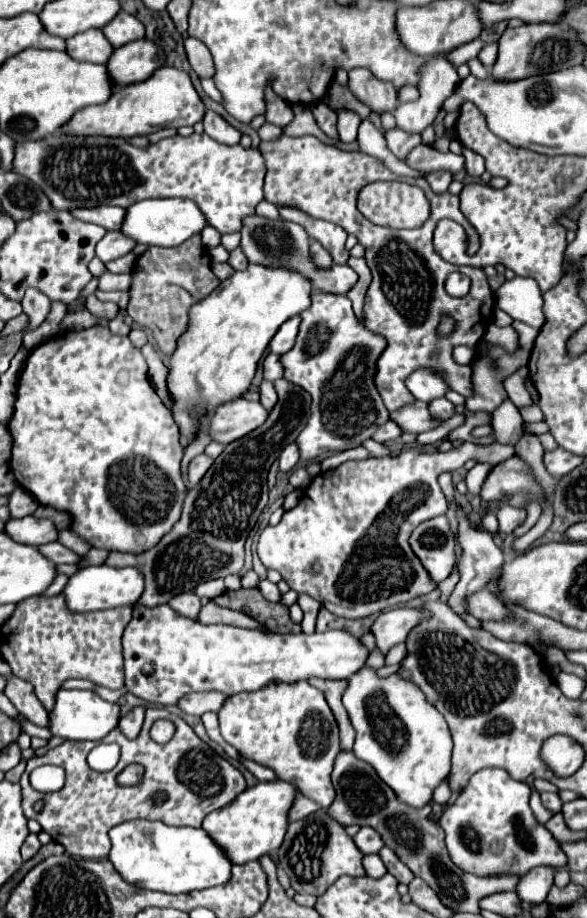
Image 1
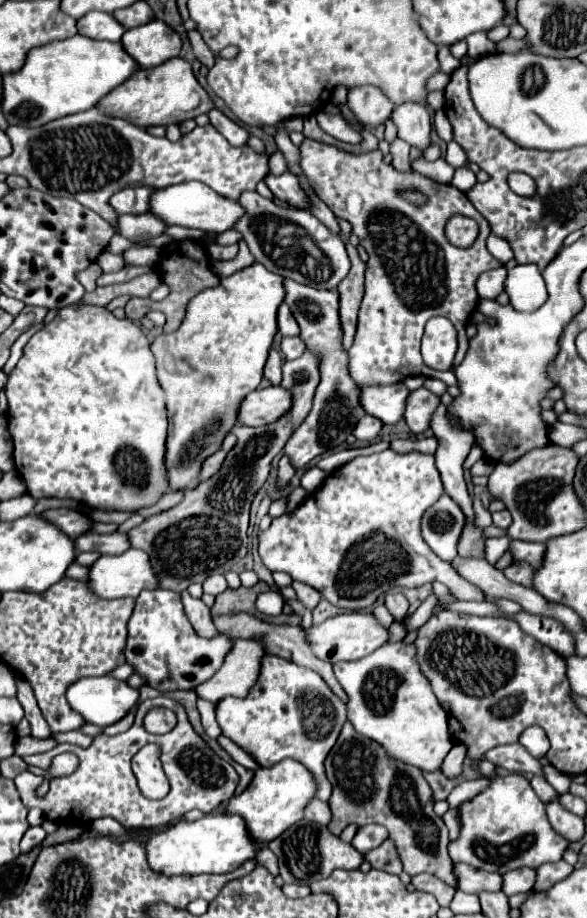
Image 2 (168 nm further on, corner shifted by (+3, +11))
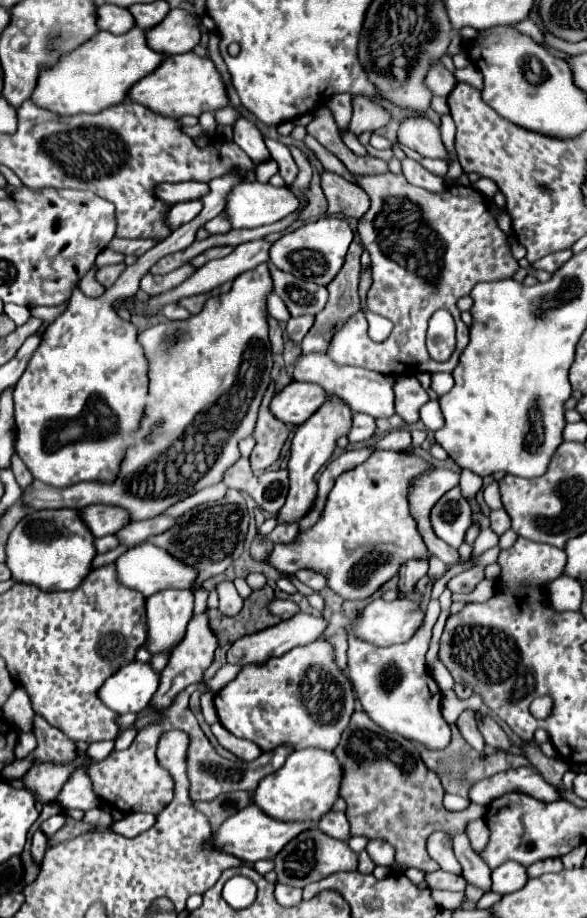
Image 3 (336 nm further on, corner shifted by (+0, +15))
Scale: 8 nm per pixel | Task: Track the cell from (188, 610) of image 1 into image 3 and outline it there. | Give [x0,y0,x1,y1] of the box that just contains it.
[149,614,219,712]

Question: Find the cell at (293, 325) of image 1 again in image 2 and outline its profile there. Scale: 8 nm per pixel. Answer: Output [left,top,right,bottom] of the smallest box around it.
[278,304,300,338]

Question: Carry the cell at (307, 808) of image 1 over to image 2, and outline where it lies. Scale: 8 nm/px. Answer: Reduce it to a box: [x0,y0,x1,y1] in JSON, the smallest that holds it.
[304,798,330,824]

